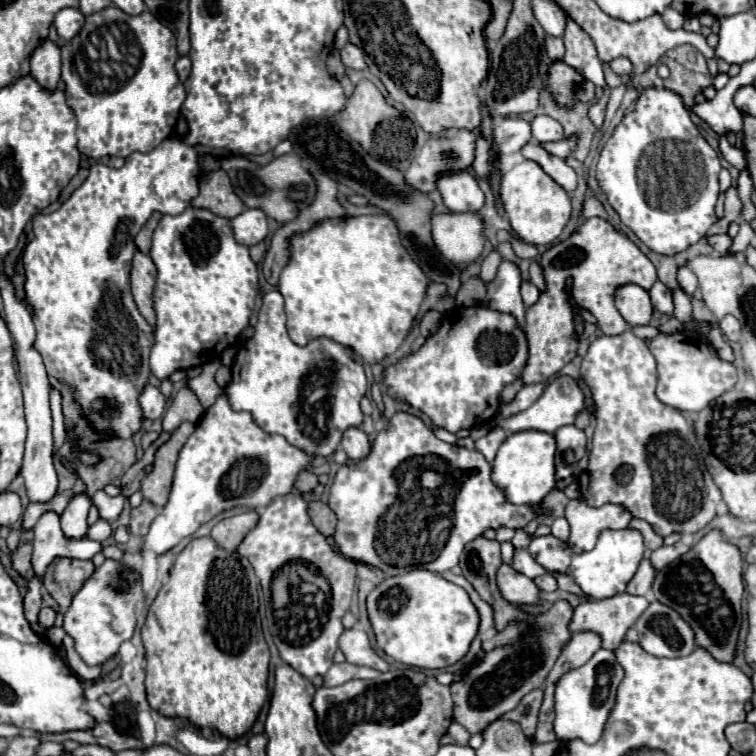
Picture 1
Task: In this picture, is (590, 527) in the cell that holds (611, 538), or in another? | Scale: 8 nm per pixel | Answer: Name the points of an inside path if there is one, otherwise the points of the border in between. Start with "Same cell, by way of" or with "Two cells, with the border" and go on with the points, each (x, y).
Two cells, with the border (573, 554), (576, 554), (577, 552), (591, 551), (594, 548), (594, 545), (596, 545), (596, 541), (598, 540), (600, 533), (605, 528), (629, 528)

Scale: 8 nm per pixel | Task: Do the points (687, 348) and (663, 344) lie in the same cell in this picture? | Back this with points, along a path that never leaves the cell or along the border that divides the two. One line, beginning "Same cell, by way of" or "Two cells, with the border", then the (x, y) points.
Same cell, by way of (675, 354)

